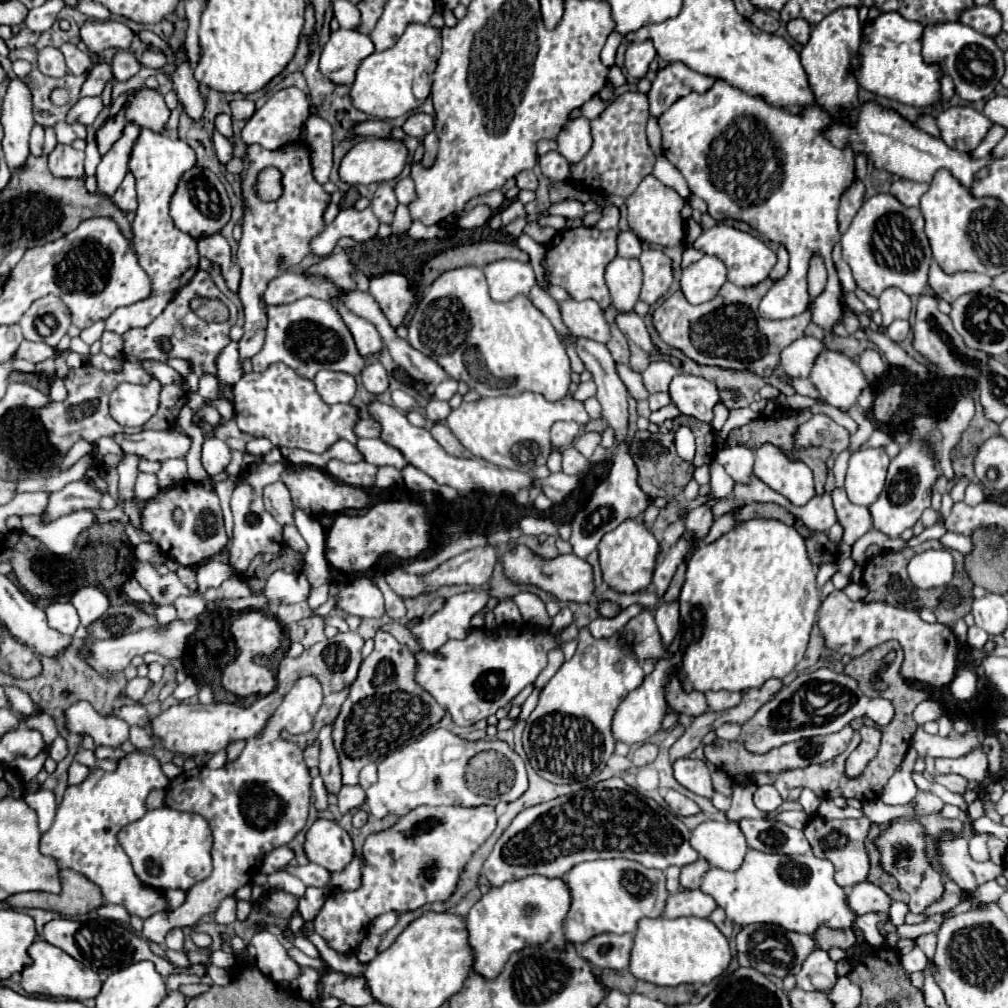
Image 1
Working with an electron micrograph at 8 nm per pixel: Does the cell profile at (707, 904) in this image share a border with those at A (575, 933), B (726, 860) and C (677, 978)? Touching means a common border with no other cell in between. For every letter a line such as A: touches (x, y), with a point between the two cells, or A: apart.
A: touches (665, 904)
B: apart
C: touches (684, 916)

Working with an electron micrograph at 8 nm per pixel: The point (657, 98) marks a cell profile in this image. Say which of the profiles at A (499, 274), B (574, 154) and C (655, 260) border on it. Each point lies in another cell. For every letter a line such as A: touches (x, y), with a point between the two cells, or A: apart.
A: apart
B: apart
C: apart

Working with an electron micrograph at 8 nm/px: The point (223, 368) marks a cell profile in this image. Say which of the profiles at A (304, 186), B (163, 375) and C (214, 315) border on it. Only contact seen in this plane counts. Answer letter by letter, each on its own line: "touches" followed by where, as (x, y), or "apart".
A: touches (239, 352)
B: apart
C: apart

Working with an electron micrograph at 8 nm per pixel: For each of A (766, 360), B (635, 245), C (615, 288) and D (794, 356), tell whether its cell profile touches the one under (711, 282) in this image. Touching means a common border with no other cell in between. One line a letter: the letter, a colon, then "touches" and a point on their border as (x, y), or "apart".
A: touches (705, 301)
B: apart
C: apart
D: apart

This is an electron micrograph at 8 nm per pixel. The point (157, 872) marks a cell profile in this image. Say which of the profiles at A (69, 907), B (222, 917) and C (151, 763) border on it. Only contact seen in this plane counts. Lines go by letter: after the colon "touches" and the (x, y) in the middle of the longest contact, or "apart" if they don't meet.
A: apart
B: apart
C: touches (129, 857)

